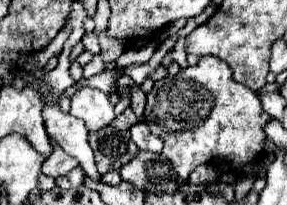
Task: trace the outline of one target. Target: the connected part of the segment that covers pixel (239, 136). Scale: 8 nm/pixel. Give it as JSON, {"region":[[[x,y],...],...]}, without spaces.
{"region":[[[204,55],[200,57],[198,65],[186,67],[176,75],[166,75],[162,81],[154,83],[152,91],[146,93],[144,123],[164,141],[162,155],[170,159],[172,167],[182,179],[188,179],[188,175],[202,163],[226,161],[230,166],[239,168],[240,163],[256,161],[256,157],[264,153],[264,125],[268,119],[270,115],[262,109],[258,93],[242,83],[236,83],[232,79],[232,69],[214,55]]]}

